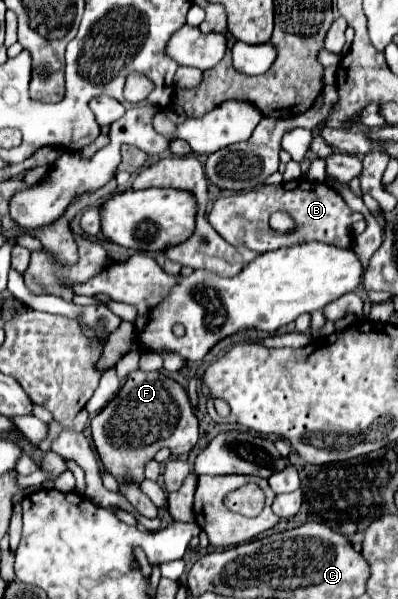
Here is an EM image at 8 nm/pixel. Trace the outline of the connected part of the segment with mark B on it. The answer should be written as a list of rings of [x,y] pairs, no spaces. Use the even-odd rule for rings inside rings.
[[[296,179],[278,185],[264,185],[260,189],[234,193],[228,197],[218,197],[208,213],[210,225],[234,247],[248,247],[256,253],[274,251],[280,247],[290,247],[296,243],[328,243],[334,247],[352,247],[350,225],[364,219],[362,213],[352,211],[344,199],[326,183],[314,183],[308,179]],[[274,211],[286,211],[294,217],[296,229],[288,235],[280,235],[270,229],[268,217]]]

